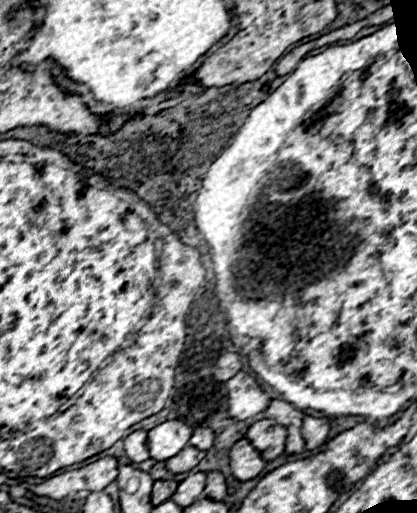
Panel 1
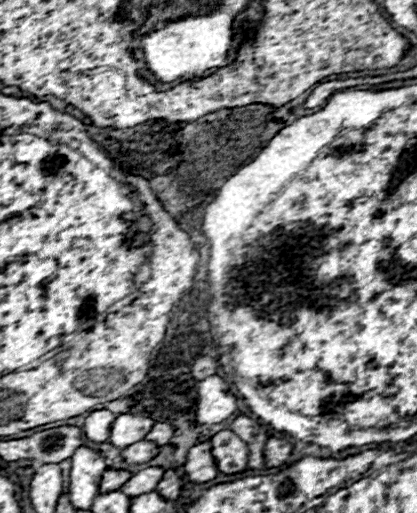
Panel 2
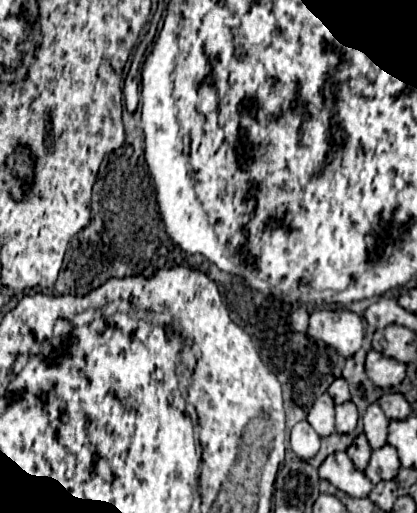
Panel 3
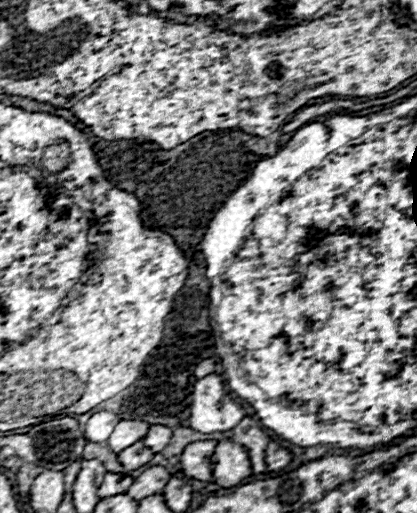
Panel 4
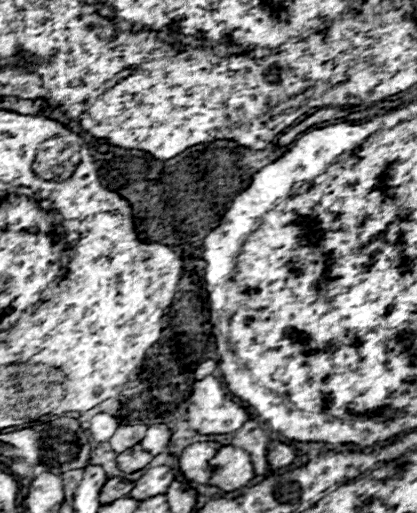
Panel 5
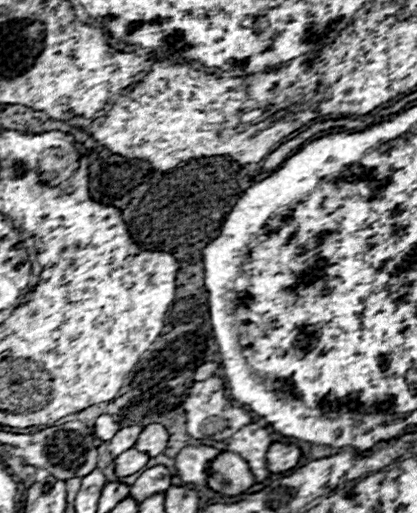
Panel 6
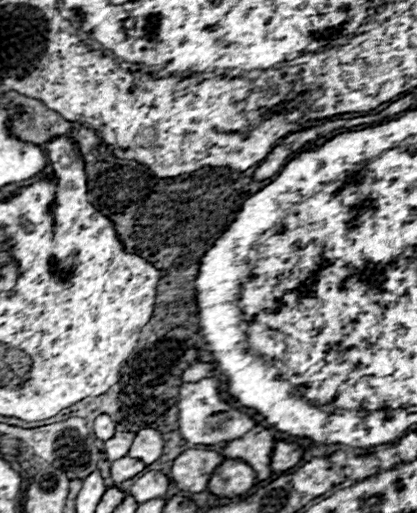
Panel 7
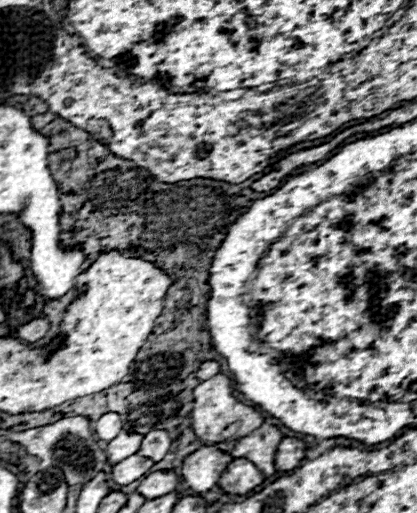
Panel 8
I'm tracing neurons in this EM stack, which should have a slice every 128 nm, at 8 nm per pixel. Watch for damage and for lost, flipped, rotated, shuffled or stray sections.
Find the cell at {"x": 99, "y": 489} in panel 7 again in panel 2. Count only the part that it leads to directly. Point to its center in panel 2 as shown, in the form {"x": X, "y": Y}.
{"x": 88, "y": 466}

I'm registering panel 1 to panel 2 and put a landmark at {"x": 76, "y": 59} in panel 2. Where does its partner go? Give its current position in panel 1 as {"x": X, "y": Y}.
{"x": 37, "y": 92}

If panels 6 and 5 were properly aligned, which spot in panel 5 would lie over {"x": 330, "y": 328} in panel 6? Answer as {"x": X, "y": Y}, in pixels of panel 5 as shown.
{"x": 332, "y": 330}

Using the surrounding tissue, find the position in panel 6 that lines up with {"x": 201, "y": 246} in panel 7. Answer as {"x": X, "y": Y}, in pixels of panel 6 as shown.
{"x": 204, "y": 244}

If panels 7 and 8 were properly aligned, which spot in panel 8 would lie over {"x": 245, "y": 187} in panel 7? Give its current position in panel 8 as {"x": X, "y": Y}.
{"x": 246, "y": 187}

